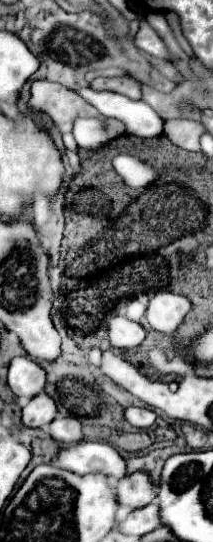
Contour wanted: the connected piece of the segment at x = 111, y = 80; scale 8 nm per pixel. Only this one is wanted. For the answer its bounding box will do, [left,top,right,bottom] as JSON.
[91,75,141,99]

